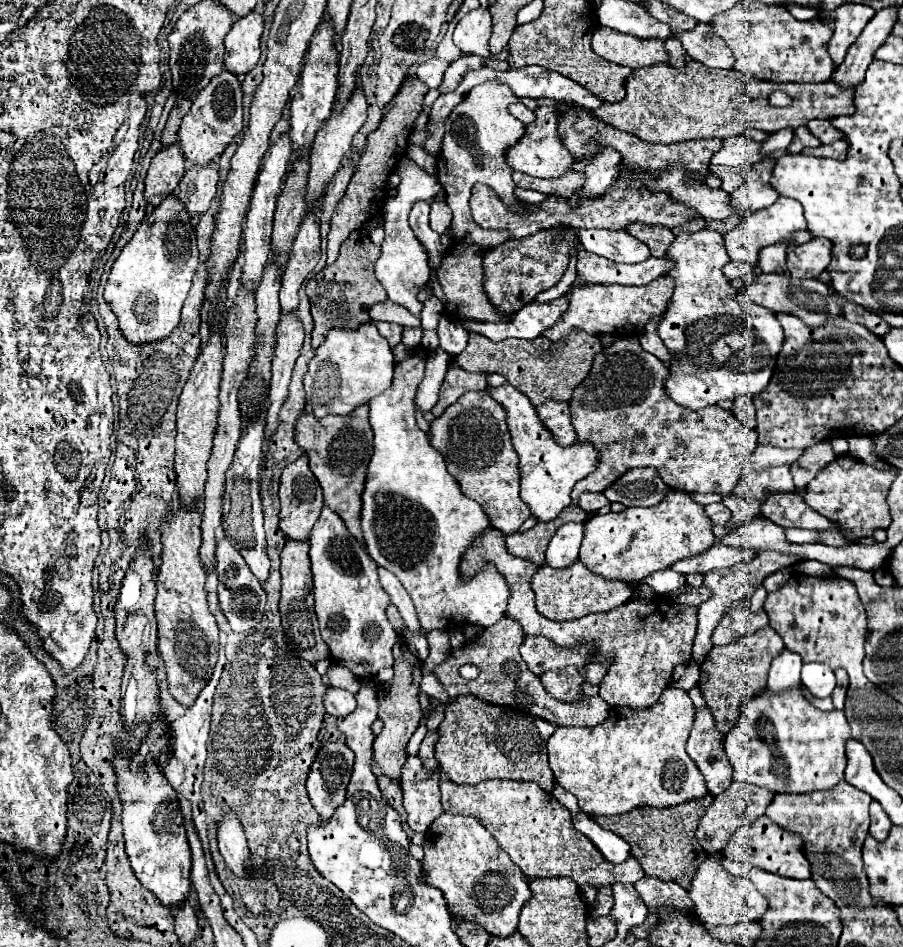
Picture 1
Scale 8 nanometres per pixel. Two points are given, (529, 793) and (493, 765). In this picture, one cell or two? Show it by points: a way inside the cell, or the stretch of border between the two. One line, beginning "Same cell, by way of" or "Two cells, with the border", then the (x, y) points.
Two cells, with the border (442, 776), (448, 777), (457, 785), (474, 785), (486, 780), (495, 779), (533, 782), (538, 784), (544, 792), (552, 793)

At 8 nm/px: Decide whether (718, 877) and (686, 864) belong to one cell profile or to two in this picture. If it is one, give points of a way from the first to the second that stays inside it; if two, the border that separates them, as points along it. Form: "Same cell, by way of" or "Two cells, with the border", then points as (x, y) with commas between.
Two cells, with the border (688, 891), (689, 885), (691, 885), (692, 883), (692, 878), (696, 875), (697, 865), (700, 864), (701, 861), (706, 860), (707, 855)

